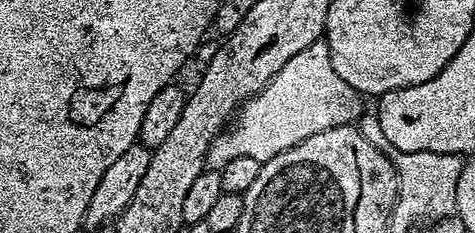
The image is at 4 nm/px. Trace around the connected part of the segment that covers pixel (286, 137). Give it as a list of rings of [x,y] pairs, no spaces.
[[[319,39],[307,46],[307,50],[299,50],[299,54],[267,82],[263,91],[240,105],[231,127],[213,139],[207,157],[208,167],[219,170],[227,166],[231,158],[255,158],[262,162],[275,158],[283,154],[283,150],[291,150],[291,146],[311,138],[311,134],[323,134],[323,130],[360,121],[361,103],[361,93],[335,74],[329,45]]]

